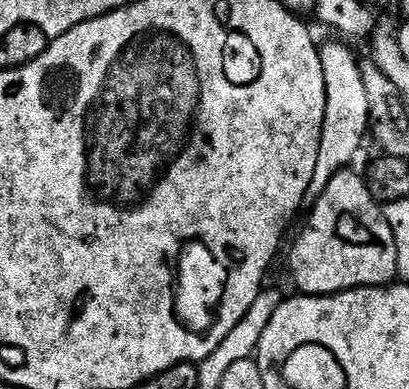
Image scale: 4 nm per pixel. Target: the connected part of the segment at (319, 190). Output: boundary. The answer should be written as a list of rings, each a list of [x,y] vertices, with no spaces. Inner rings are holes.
[[[334,41],[331,45],[322,45],[320,49],[322,55],[322,66],[324,67],[324,87],[326,88],[326,106],[324,107],[324,127],[322,128],[322,138],[320,139],[320,155],[316,155],[316,175],[312,175],[309,196],[317,199],[328,187],[330,180],[343,172],[354,161],[354,156],[358,153],[358,148],[362,145],[362,140],[368,137],[368,130],[372,125],[370,117],[370,93],[366,90],[366,77],[362,74],[362,69],[358,66],[358,57],[346,45]]]

